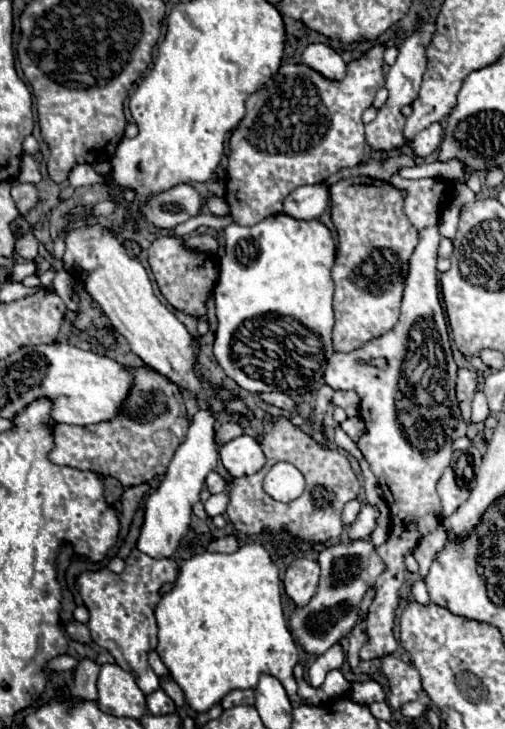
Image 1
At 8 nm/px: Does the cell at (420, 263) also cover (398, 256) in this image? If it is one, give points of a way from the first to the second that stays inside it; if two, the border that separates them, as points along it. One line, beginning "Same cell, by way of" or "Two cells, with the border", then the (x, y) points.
Two cells, with the border (400, 314), (405, 278), (407, 278), (409, 273), (409, 262), (419, 243), (417, 228), (411, 224), (411, 221), (405, 214), (405, 202)

